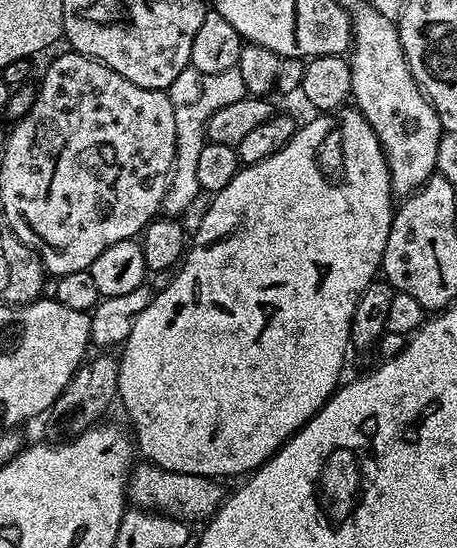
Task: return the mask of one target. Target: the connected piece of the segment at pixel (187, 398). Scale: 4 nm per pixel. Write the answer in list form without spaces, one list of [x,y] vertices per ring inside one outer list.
[[[339,108],[329,112],[319,113],[318,118],[314,118],[311,122],[303,121],[298,127],[298,131],[292,136],[292,140],[288,140],[288,144],[284,144],[284,148],[280,148],[280,152],[276,152],[272,156],[268,156],[268,160],[260,160],[250,165],[243,165],[238,171],[238,175],[232,180],[232,184],[228,184],[228,188],[224,188],[216,195],[209,199],[210,207],[202,214],[202,219],[198,222],[198,231],[193,231],[192,245],[187,249],[180,265],[177,267],[174,279],[153,295],[151,303],[138,316],[135,323],[132,324],[131,334],[121,347],[120,361],[118,363],[118,398],[120,406],[126,409],[126,414],[130,417],[130,422],[134,425],[132,429],[133,437],[136,439],[137,449],[140,451],[141,457],[147,462],[153,462],[154,465],[171,470],[172,472],[180,472],[181,474],[204,474],[207,476],[222,476],[218,474],[242,474],[249,475],[251,472],[264,465],[274,453],[286,441],[299,430],[308,420],[312,420],[312,416],[316,416],[316,412],[320,412],[320,408],[330,397],[334,395],[340,383],[343,381],[342,365],[346,362],[346,350],[351,349],[350,342],[350,325],[352,324],[353,313],[356,312],[358,297],[369,288],[370,283],[379,277],[382,269],[382,257],[384,256],[384,244],[388,244],[388,232],[390,225],[394,222],[394,212],[396,209],[396,198],[390,188],[390,173],[388,172],[388,164],[386,163],[386,153],[382,151],[380,140],[376,136],[376,132],[372,132],[372,124],[368,124],[368,120],[364,120],[364,116],[356,108]]]

